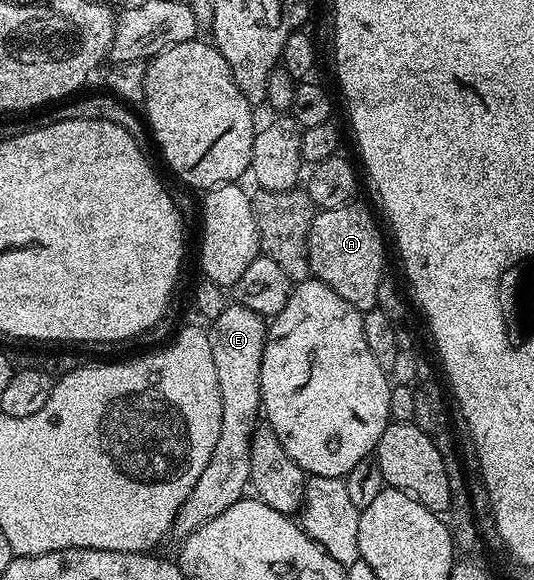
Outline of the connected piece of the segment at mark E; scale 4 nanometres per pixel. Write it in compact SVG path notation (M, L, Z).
M234 301L216 317L208 327L210 344L212 345L212 361L216 361L216 378L220 381L220 405L222 406L222 420L220 421L220 437L216 441L216 449L212 449L212 457L208 457L208 465L204 465L204 473L196 477L196 485L192 485L192 493L188 493L182 500L178 516L174 518L172 528L173 538L181 541L187 539L200 525L212 521L212 517L220 517L224 509L232 509L236 501L240 501L250 487L252 473L252 449L250 442L254 436L254 428L259 426L262 411L262 389L260 383L260 369L264 357L264 345L268 323L263 316L257 315L243 303Z

